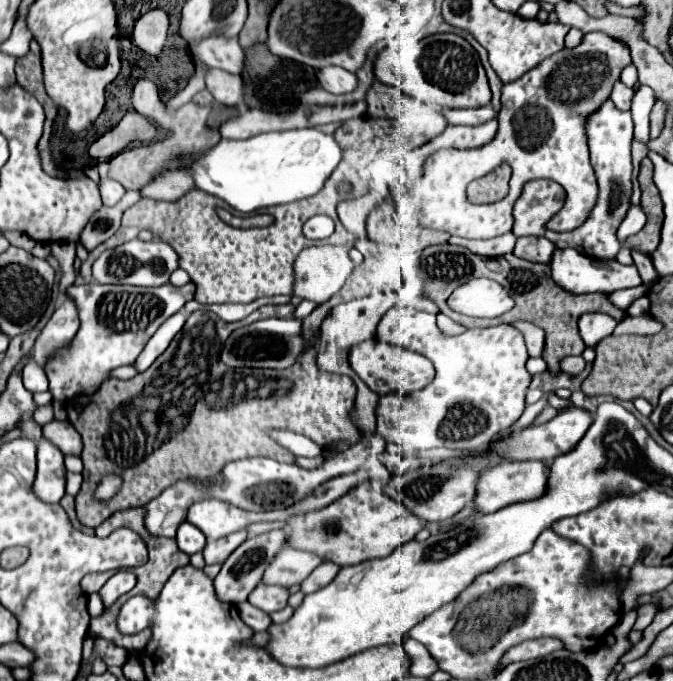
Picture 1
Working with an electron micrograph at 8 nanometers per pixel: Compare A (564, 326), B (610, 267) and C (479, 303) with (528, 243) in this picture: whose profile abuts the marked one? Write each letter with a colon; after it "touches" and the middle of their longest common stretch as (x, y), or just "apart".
A: touches (529, 260)
B: touches (551, 256)
C: apart

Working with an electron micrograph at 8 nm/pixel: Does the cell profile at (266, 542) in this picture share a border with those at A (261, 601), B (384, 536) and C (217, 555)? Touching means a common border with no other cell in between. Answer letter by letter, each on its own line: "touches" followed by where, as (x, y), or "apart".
A: touches (253, 589)
B: touches (286, 538)
C: touches (233, 550)

